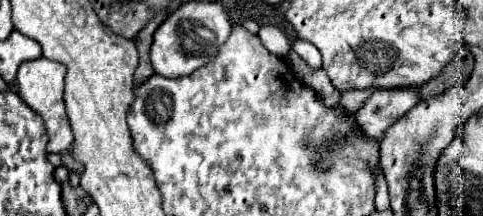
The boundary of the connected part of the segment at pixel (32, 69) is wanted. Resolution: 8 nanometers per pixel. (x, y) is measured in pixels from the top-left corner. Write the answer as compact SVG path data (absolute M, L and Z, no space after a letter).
M37 58L31 62L21 64L17 72L17 94L23 98L23 102L43 118L45 130L47 130L47 152L63 152L71 148L73 134L71 126L67 122L65 104L63 104L63 80L65 80L65 66L59 62L51 62L47 58Z

